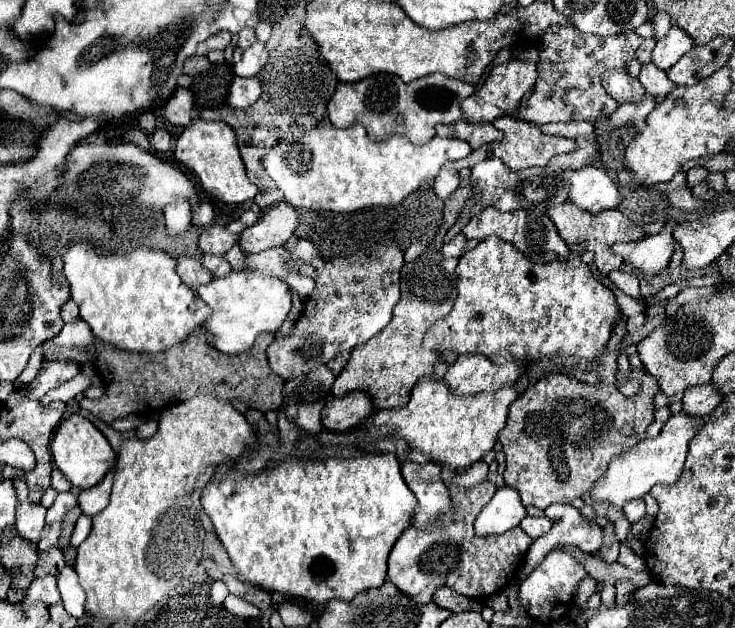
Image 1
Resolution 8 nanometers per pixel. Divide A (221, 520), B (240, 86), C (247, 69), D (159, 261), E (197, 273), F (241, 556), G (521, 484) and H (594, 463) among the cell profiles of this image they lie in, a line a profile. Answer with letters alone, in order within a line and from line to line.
A F
B
C
D
E
G H

